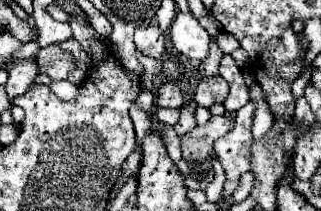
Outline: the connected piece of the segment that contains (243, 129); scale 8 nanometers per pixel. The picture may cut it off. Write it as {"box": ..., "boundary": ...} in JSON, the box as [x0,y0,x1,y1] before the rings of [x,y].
{"box":[214,103,254,195],"boundary":[[[248,103],[240,111],[236,111],[234,117],[234,127],[228,131],[224,137],[220,137],[214,145],[216,155],[226,171],[226,181],[224,181],[224,191],[222,195],[232,195],[238,187],[238,179],[242,173],[250,171],[248,163],[248,147],[252,143],[252,111],[254,103]]]}

